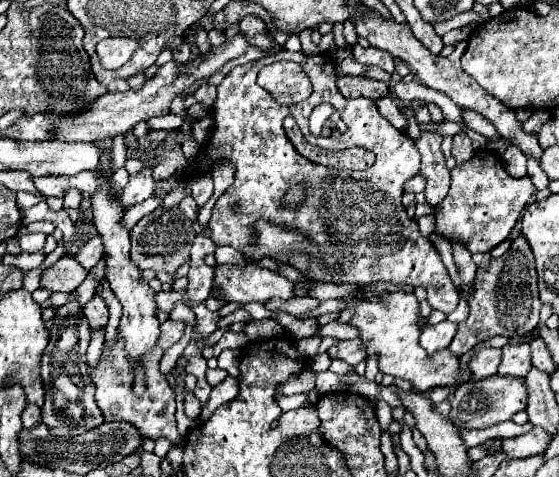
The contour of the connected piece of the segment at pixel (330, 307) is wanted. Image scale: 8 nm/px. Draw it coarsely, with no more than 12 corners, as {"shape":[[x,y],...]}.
{"shape":[[325,300],[319,308],[305,316],[321,316],[327,312],[341,312],[343,300]]}

